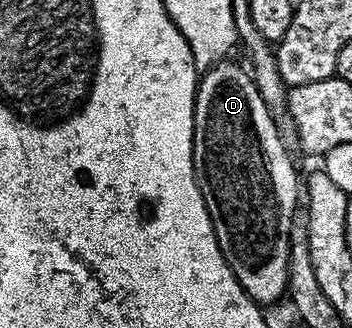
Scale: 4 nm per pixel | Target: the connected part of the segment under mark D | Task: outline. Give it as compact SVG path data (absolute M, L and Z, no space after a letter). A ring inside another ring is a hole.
M223 60L211 66L209 70L201 75L198 83L198 91L194 93L194 175L198 181L200 192L204 196L204 204L208 208L208 216L212 220L214 235L218 241L220 252L232 268L234 279L244 288L248 298L255 304L273 304L287 293L290 284L290 240L292 231L295 229L294 209L300 206L300 174L294 171L294 162L290 159L290 154L286 151L286 146L282 143L282 134L278 131L278 126L274 123L275 115L268 104L264 104L264 96L256 88L251 71L245 65L238 62Z

